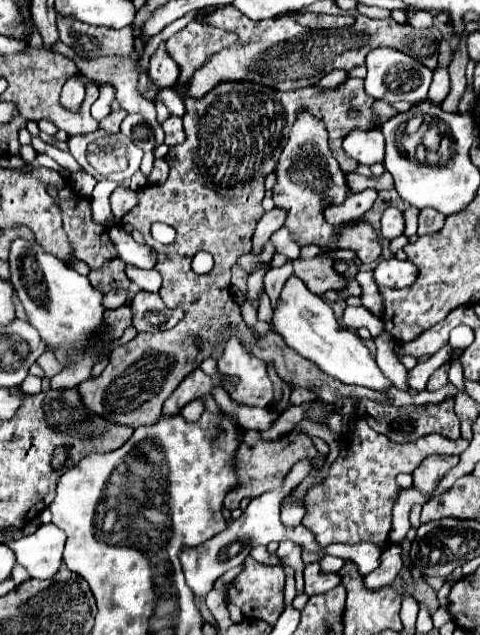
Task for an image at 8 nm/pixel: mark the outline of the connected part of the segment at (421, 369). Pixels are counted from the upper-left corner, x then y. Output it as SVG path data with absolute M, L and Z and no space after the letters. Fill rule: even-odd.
M445 346L441 348L437 354L433 354L431 358L423 360L419 366L415 366L411 372L409 372L409 388L415 390L415 392L421 392L425 390L425 384L429 380L429 376L443 364L443 362L449 362L451 360L451 348Z

